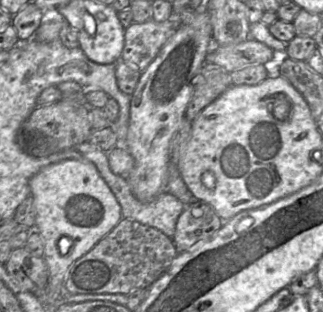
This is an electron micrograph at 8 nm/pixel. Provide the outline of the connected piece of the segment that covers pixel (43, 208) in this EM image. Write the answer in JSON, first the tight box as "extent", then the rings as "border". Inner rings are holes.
{"extent":[29,159,121,296],"border":[[[69,159],[50,164],[29,180],[29,187],[36,211],[35,230],[44,242],[49,285],[57,296],[74,262],[88,253],[121,221],[121,206],[96,166],[88,161]],[[63,237],[68,237],[72,244],[60,250],[59,242]]]}

